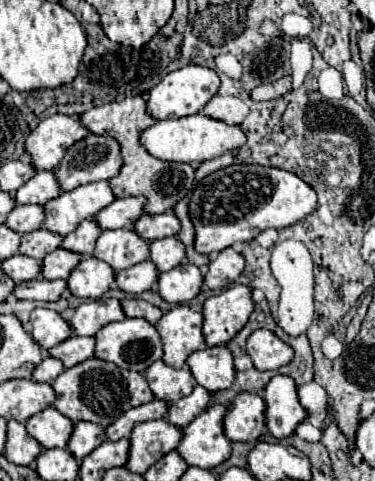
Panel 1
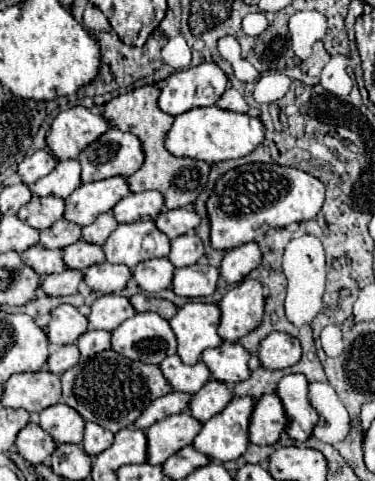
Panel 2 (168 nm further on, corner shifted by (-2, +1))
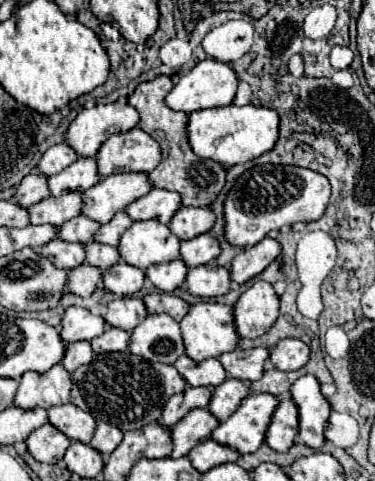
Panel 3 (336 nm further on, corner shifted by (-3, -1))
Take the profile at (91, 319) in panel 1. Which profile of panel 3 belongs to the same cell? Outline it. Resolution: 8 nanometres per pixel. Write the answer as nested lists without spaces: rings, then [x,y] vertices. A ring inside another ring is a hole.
[[[119,297],[113,299],[107,307],[109,311],[105,321],[111,327],[121,327],[125,331],[133,331],[147,317],[147,307],[141,297]]]

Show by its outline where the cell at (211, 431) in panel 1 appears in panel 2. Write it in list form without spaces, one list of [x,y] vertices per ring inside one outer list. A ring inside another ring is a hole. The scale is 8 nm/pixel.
[[[234,397],[224,411],[202,423],[194,439],[194,449],[204,453],[210,461],[234,461],[248,447],[248,421],[252,413],[252,397]]]

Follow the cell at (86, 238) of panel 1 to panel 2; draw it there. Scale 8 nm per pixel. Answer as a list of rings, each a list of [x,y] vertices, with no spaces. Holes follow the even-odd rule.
[[[102,213],[98,215],[98,219],[92,225],[82,227],[82,239],[94,245],[104,245],[104,241],[108,239],[108,235],[116,229],[116,219],[112,217],[112,213]]]

